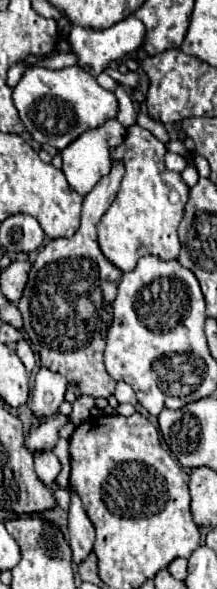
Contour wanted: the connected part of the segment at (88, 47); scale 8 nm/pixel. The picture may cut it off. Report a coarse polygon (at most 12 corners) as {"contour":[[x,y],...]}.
{"contour":[[135,16],[103,30],[73,24],[79,66],[97,76],[143,46]]}

